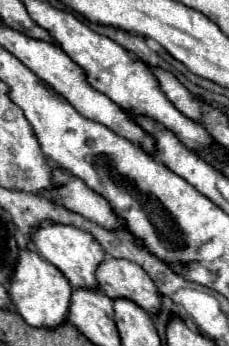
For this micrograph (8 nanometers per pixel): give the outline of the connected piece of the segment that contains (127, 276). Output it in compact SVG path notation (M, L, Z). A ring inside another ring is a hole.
M104 259L96 269L96 281L102 293L110 299L130 299L148 313L156 313L160 307L160 295L146 271L126 259Z

